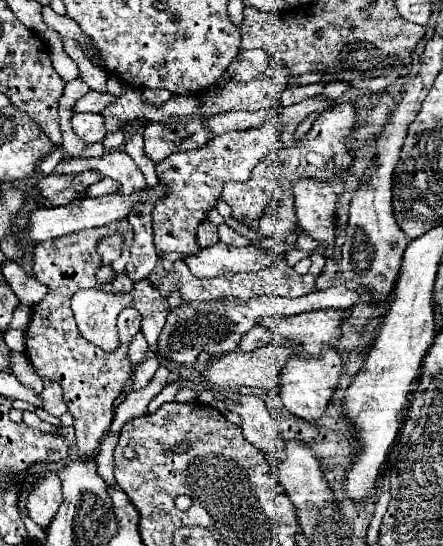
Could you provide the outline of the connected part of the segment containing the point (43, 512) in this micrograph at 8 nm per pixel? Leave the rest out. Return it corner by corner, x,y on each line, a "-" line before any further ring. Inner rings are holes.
46,472
30,492
28,498
28,516
46,530
50,526
50,520
58,512
62,504
62,484
60,478
52,472

